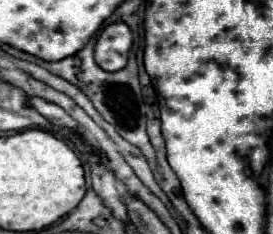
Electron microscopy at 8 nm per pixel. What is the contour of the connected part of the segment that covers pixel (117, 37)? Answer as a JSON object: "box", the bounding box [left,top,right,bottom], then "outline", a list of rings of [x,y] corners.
{"box":[95,22,133,72],"outline":[[[123,22],[109,24],[97,38],[95,62],[107,72],[121,70],[127,64],[131,44],[133,44],[133,36],[127,24]]]}

